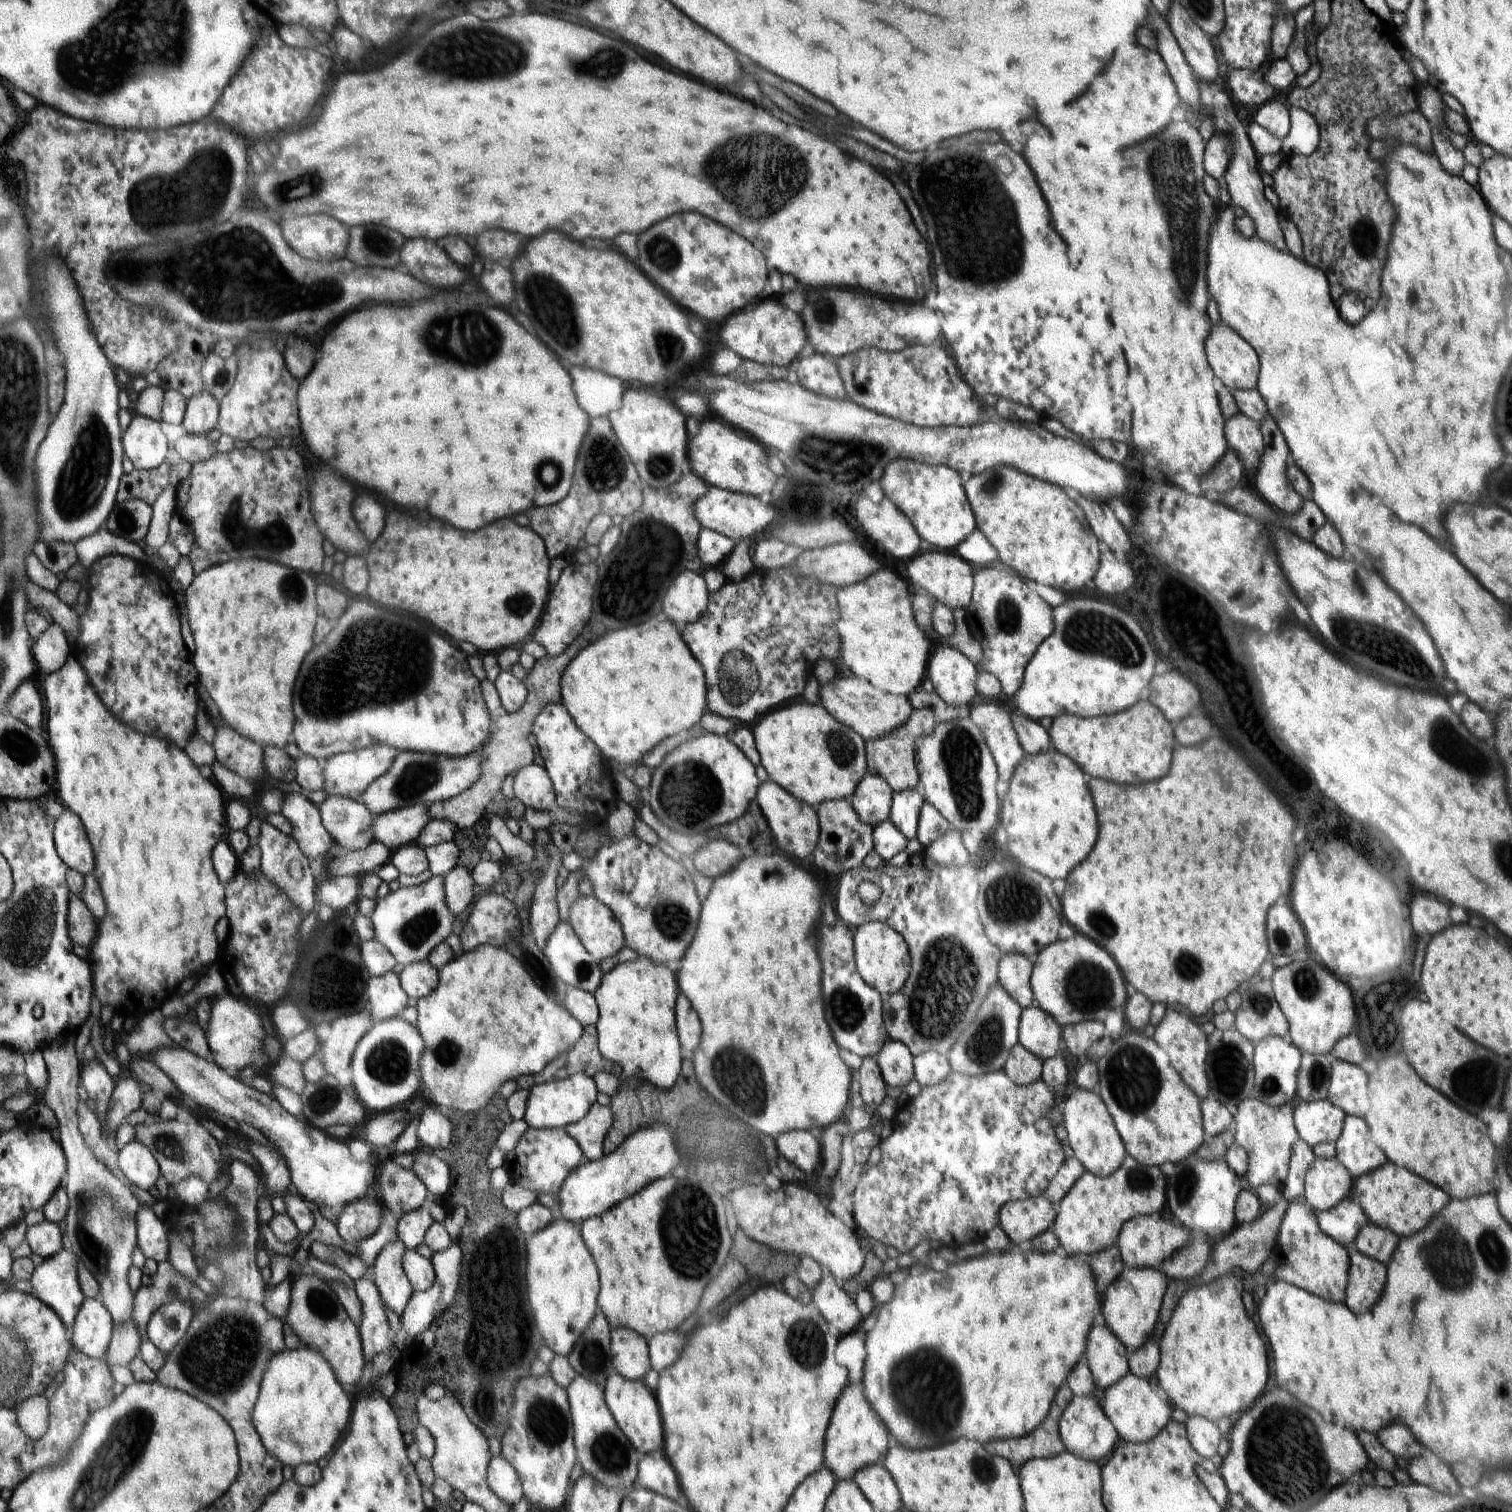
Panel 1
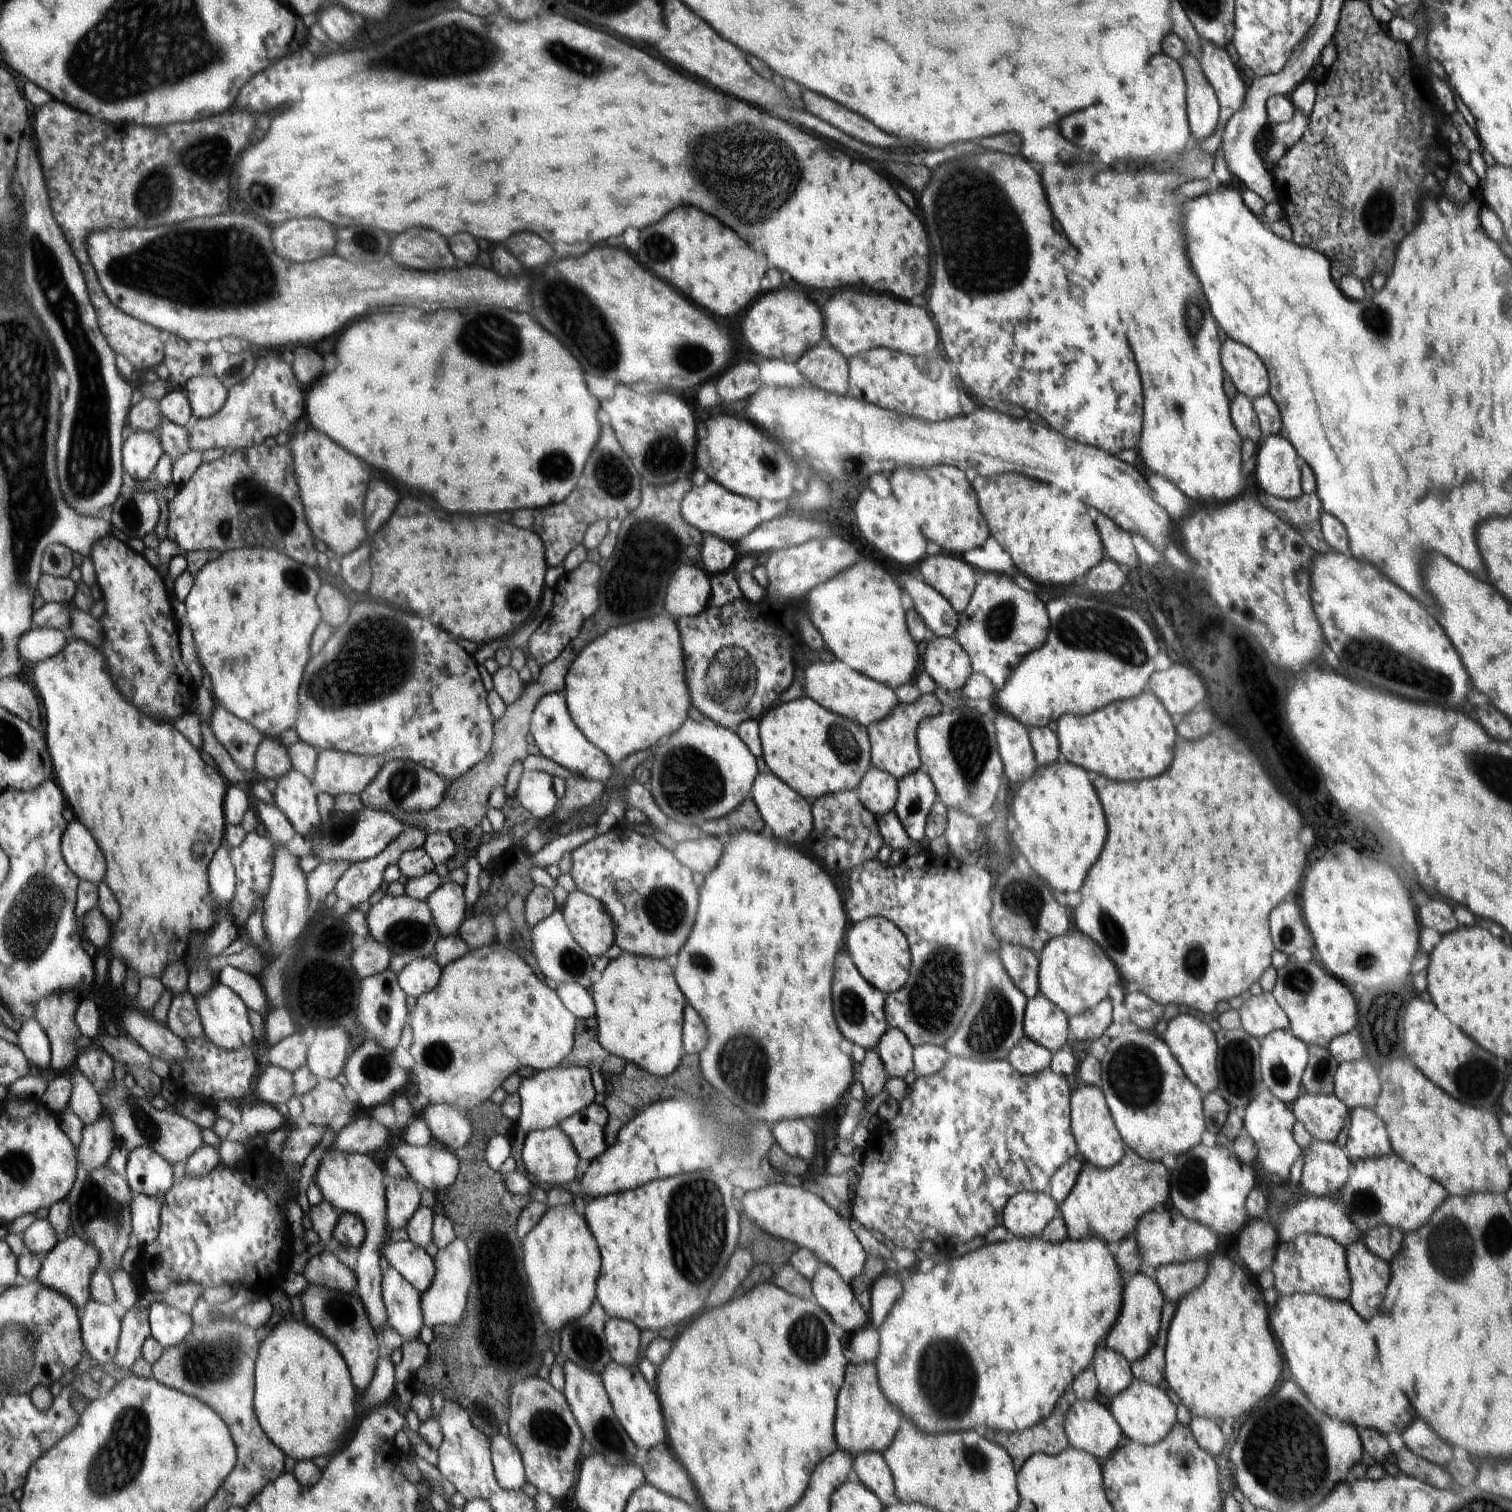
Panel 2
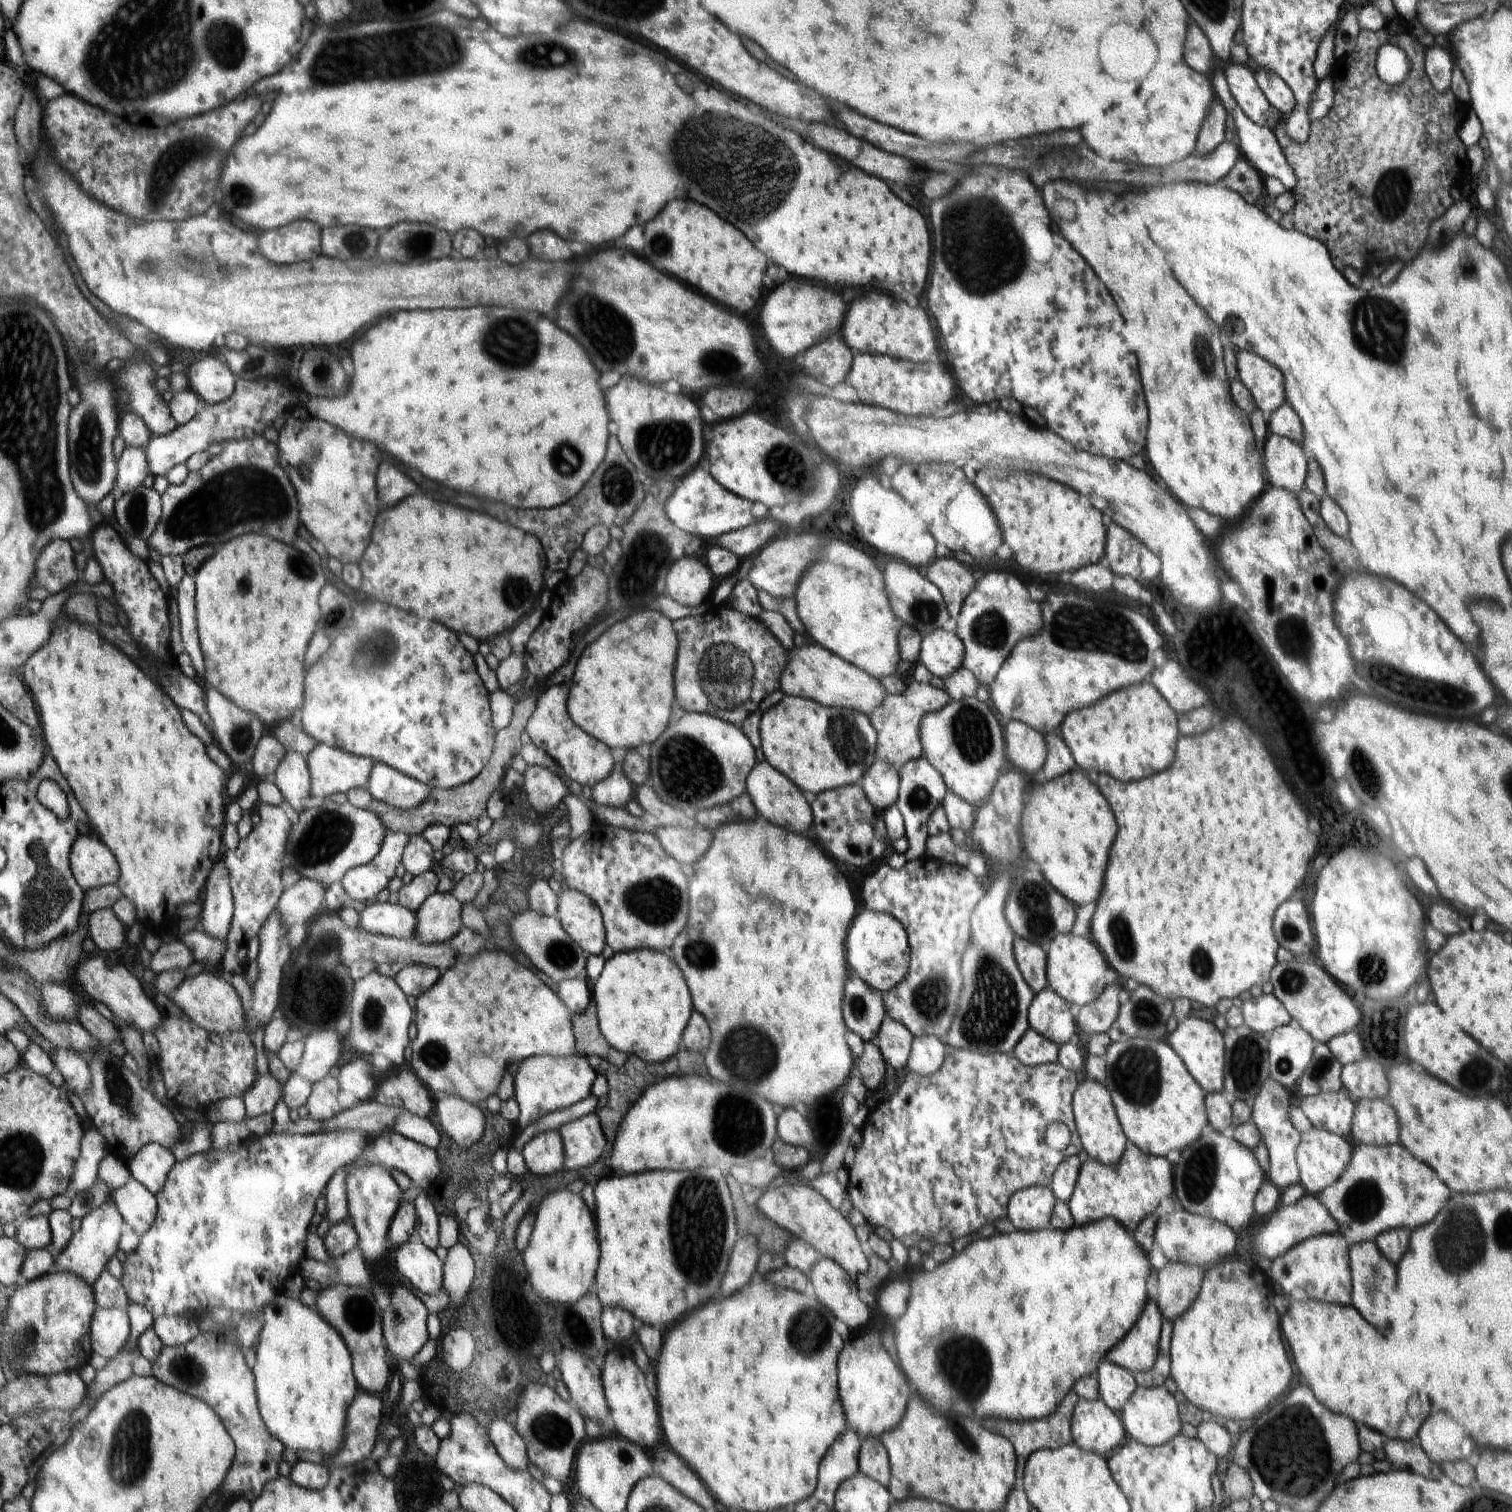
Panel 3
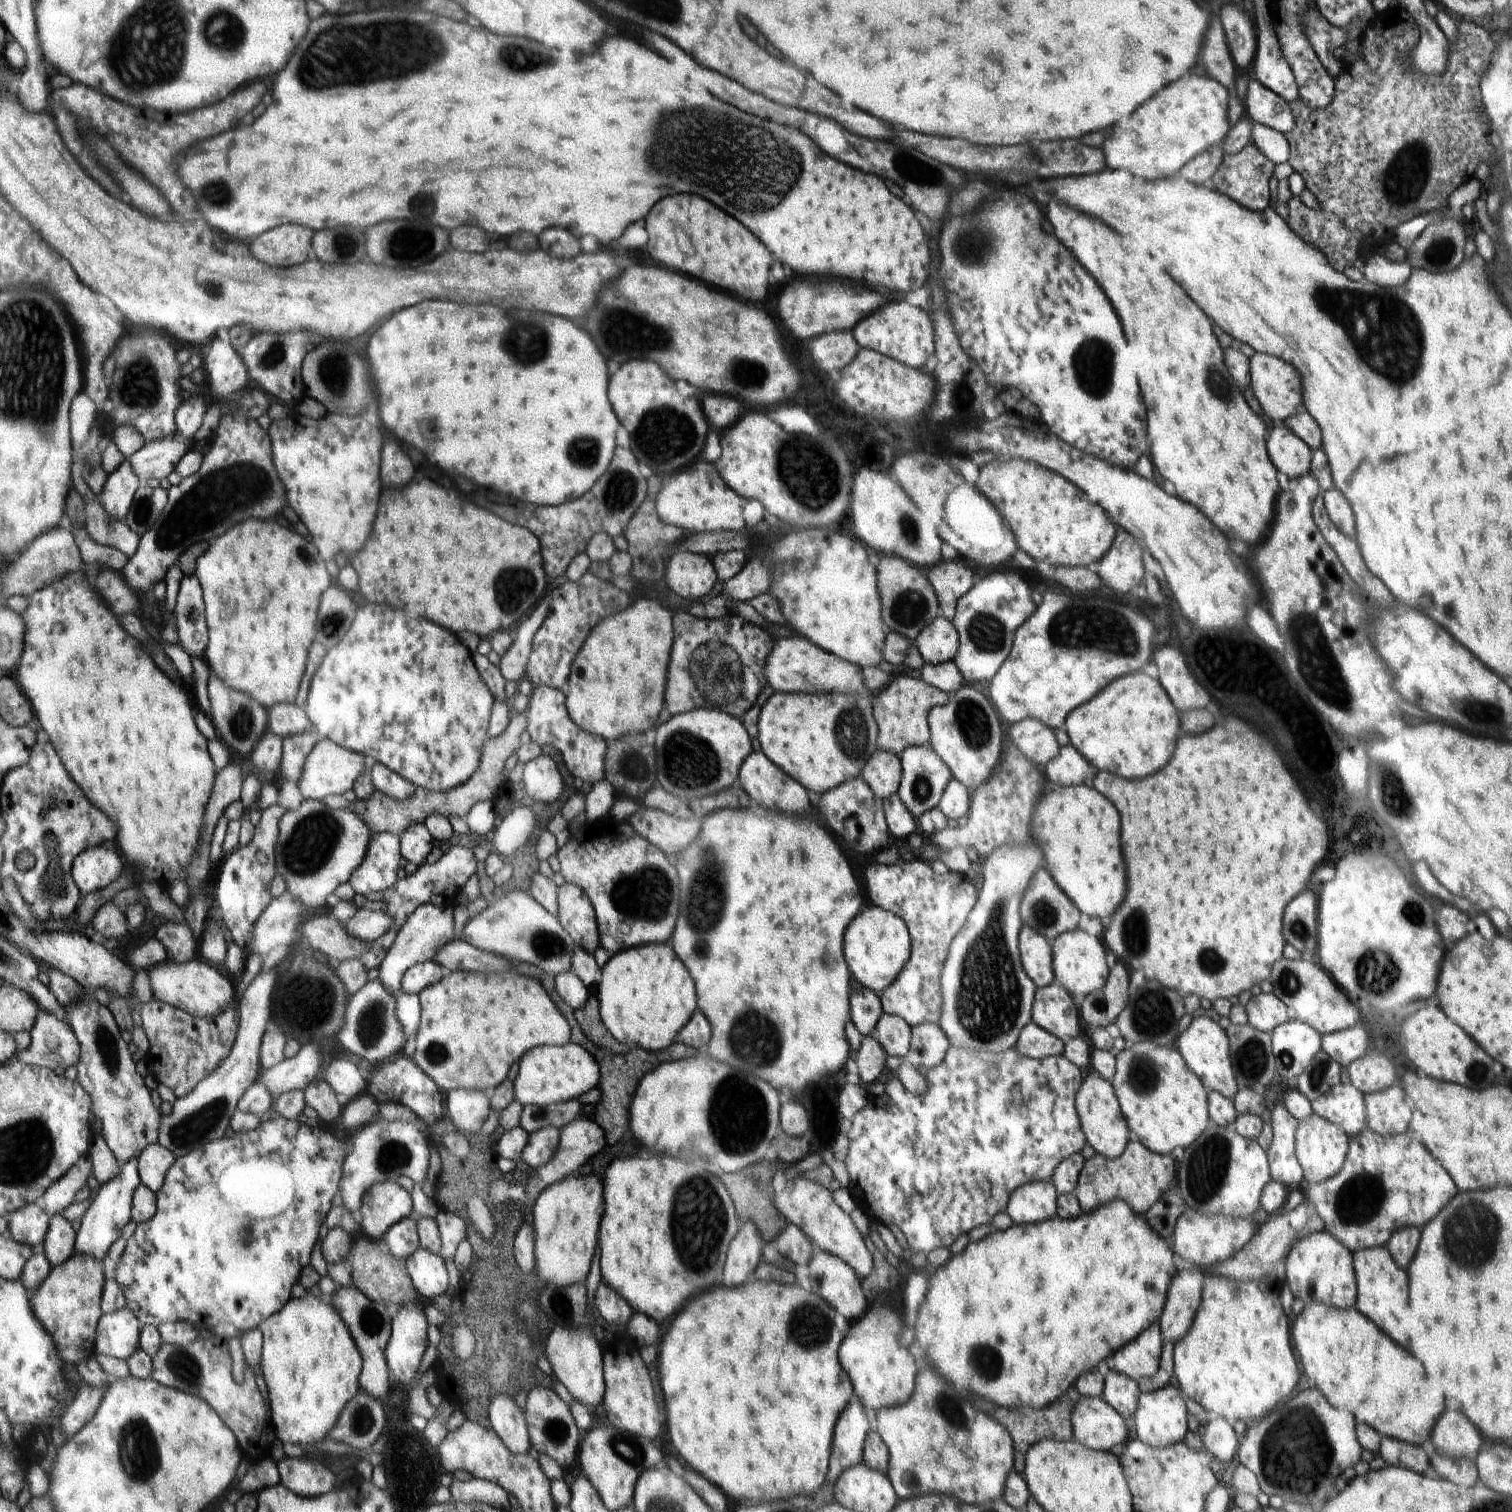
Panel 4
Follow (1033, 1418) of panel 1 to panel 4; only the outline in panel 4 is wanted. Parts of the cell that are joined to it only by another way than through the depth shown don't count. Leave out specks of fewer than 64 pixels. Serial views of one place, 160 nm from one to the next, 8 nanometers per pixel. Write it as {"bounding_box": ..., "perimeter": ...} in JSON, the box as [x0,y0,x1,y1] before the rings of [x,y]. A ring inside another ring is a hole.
{"bounding_box":[914,1199,1178,1409],"perimeter":[[[1120,1199],[1068,1220],[1056,1216],[1041,1223],[1015,1225],[1001,1231],[993,1228],[982,1240],[969,1242],[961,1253],[952,1255],[930,1276],[926,1298],[918,1307],[914,1323],[915,1343],[925,1350],[927,1361],[957,1390],[960,1398],[980,1397],[1002,1408],[1018,1406],[1018,1408],[1042,1409],[1051,1406],[1070,1387],[1074,1386],[1080,1375],[1103,1368],[1104,1360],[1113,1352],[1132,1343],[1142,1331],[1145,1331],[1152,1323],[1158,1322],[1162,1309],[1165,1307],[1169,1284],[1178,1272],[1172,1262],[1173,1256],[1170,1242],[1167,1243],[1161,1236],[1156,1235],[1144,1216],[1136,1214],[1127,1202]]]}

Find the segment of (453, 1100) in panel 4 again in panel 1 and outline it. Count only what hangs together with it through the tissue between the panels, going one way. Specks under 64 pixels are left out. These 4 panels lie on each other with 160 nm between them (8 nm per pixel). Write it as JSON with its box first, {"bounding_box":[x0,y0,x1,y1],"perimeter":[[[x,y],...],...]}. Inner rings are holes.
{"bounding_box":[417,1105,452,1149],"perimeter":[[[428,1105],[423,1109],[417,1127],[418,1140],[432,1149],[446,1148],[452,1138],[452,1124],[445,1113],[436,1106]]]}

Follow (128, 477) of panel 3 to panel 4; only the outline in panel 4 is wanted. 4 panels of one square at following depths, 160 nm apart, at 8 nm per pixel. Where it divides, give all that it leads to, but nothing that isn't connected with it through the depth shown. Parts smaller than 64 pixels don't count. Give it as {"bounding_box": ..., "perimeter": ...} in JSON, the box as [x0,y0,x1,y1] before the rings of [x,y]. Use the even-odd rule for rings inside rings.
{"bounding_box":[100,458,139,520],"perimeter":[[[126,458],[118,470],[109,476],[109,483],[100,495],[106,512],[117,519],[124,520],[139,484],[138,475],[135,475],[132,465]]]}

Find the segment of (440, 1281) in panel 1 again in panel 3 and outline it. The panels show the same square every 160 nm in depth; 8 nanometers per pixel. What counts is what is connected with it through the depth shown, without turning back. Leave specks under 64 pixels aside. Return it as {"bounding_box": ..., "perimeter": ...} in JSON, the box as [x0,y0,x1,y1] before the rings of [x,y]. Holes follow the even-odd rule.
{"bounding_box":[444,1242,475,1306],"perimeter":[[[459,1242],[448,1250],[445,1263],[444,1290],[450,1295],[450,1306],[462,1306],[475,1277],[475,1263],[468,1248]]]}

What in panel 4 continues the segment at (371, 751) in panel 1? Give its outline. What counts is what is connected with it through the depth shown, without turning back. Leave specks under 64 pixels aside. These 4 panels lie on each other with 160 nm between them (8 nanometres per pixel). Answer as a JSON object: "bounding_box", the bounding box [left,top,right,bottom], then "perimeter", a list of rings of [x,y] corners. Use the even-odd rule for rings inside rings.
{"bounding_box":[298,739,364,801],"perimeter":[[[330,739],[316,742],[316,746],[306,759],[304,772],[298,782],[303,798],[321,801],[328,794],[344,794],[344,792],[352,790],[354,780],[364,774],[362,755],[362,753],[356,754],[350,749],[345,749]]]}

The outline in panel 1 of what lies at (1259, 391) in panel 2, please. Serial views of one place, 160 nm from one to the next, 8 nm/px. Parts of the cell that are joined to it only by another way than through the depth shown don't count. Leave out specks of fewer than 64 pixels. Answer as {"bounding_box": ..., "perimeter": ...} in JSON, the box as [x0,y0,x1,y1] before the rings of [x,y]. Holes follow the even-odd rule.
{"bounding_box":[1204,320,1260,390],"perimeter":[[[1222,320],[1220,323],[1212,325],[1204,343],[1204,350],[1212,372],[1230,390],[1255,388],[1260,368],[1258,353],[1231,326]]]}

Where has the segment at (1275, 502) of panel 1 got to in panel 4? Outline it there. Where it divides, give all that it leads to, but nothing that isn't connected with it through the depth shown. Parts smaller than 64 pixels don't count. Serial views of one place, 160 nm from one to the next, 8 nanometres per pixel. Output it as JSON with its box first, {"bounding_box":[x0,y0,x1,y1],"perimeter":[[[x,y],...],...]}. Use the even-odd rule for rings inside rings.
{"bounding_box":[1267,424,1313,479],"perimeter":[[[1275,424],[1268,436],[1267,451],[1276,470],[1289,479],[1309,473],[1313,451],[1284,424]]]}

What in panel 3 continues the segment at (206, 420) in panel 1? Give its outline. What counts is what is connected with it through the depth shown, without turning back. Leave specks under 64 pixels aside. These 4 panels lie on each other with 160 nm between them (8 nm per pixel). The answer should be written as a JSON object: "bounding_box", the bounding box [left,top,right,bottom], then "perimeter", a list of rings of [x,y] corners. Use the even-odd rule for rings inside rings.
{"bounding_box":[185,351,236,404],"perimeter":[[[216,351],[185,370],[191,389],[205,404],[219,404],[236,391],[236,378]]]}

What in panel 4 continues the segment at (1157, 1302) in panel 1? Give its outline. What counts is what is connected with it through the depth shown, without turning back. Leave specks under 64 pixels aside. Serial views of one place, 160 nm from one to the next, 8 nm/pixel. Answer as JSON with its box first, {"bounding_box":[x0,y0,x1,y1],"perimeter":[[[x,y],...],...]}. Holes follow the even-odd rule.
{"bounding_box":[1103,1323,1162,1380],"perimeter":[[[1152,1323],[1136,1340],[1105,1359],[1103,1369],[1128,1375],[1134,1380],[1154,1376],[1159,1367],[1162,1345],[1160,1325]]]}

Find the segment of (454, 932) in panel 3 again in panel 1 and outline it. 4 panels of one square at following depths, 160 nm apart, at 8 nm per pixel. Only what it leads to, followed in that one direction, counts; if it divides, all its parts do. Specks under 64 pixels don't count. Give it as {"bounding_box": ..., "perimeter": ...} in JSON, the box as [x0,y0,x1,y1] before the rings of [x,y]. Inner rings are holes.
{"bounding_box":[445,866,474,916],"perimeter":[[[456,866],[445,875],[445,897],[448,898],[450,912],[458,916],[474,900],[474,880],[470,871]]]}

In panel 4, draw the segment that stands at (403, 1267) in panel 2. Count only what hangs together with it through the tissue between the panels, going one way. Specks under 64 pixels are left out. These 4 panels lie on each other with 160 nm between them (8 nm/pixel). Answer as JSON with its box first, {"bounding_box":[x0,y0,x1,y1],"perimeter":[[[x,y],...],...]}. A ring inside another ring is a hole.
{"bounding_box":[405,1247,448,1303],"perimeter":[[[418,1247],[405,1264],[419,1296],[427,1303],[448,1290],[448,1270],[440,1254]]]}

